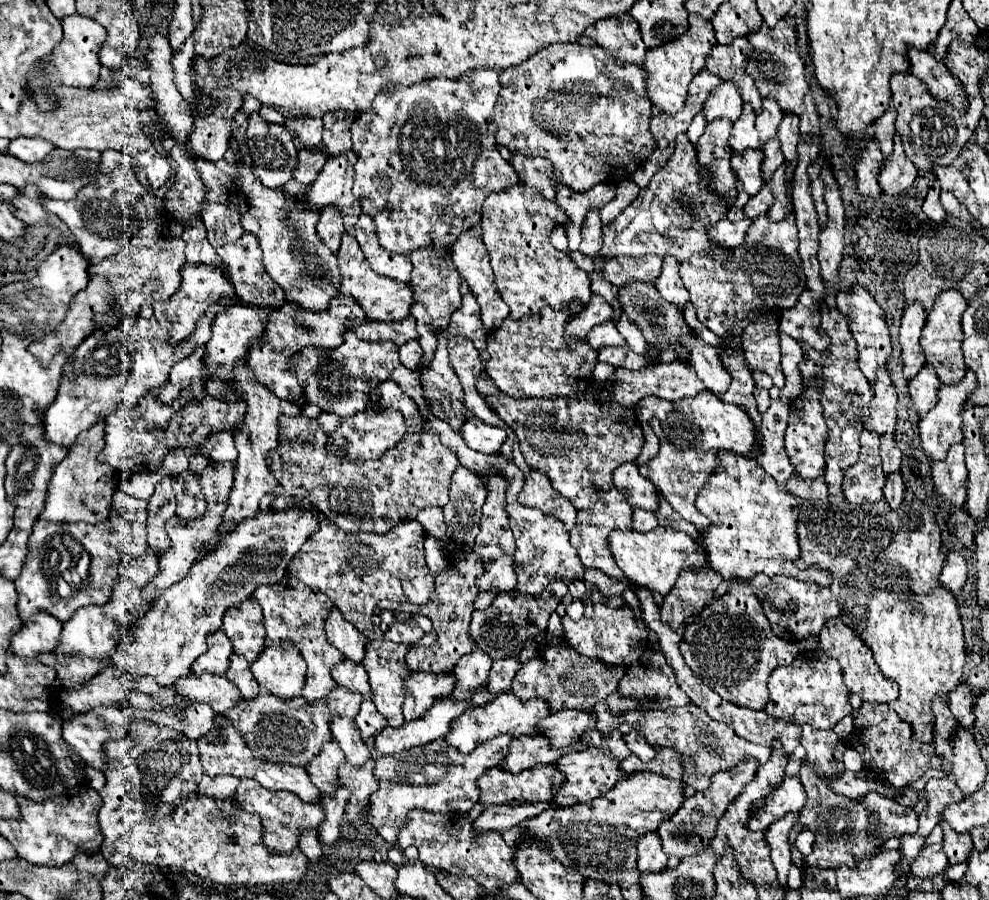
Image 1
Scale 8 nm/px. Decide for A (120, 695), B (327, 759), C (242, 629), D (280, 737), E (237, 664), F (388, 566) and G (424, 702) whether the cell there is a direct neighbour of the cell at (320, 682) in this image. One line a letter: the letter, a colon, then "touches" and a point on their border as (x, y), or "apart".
A: touches (268, 585)
B: apart
C: touches (262, 619)
D: touches (318, 701)
E: apart
F: touches (311, 587)
G: apart

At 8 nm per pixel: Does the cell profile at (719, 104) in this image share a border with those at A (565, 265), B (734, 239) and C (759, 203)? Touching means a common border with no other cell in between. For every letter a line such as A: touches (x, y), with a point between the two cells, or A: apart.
A: apart
B: apart
C: apart

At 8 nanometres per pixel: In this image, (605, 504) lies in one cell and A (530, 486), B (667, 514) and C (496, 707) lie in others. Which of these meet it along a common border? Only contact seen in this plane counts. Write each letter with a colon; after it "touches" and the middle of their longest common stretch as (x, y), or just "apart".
A: touches (576, 521)
B: apart
C: apart

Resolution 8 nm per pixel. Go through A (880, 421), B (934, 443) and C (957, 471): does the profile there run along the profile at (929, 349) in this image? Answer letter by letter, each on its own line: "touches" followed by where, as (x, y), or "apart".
A: apart
B: touches (957, 383)
C: apart

